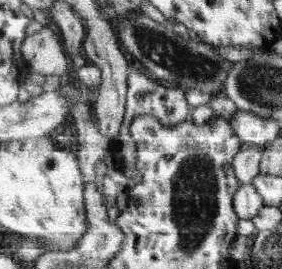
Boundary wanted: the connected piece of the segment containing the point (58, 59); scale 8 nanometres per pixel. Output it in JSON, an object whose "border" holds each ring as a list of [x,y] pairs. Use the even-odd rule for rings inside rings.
{"border":[[[49,29],[29,35],[22,46],[26,70],[41,76],[63,76],[69,71],[69,59],[65,55],[61,37]]]}

